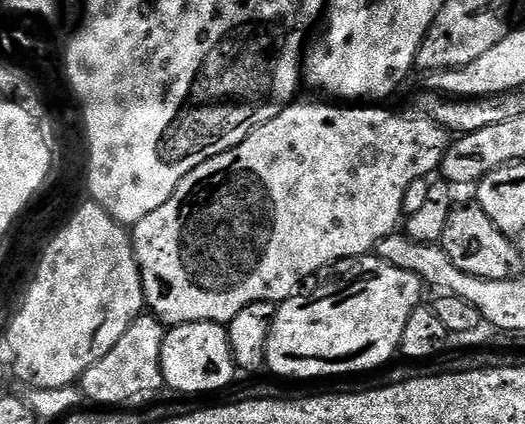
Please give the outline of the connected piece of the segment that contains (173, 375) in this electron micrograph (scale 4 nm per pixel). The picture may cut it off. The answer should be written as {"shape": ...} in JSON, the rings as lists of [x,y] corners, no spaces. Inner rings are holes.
{"shape":[[[179,323],[165,332],[161,350],[161,372],[165,387],[174,387],[185,395],[209,395],[221,391],[233,375],[238,374],[233,364],[233,354],[229,344],[228,330],[219,323]]]}

